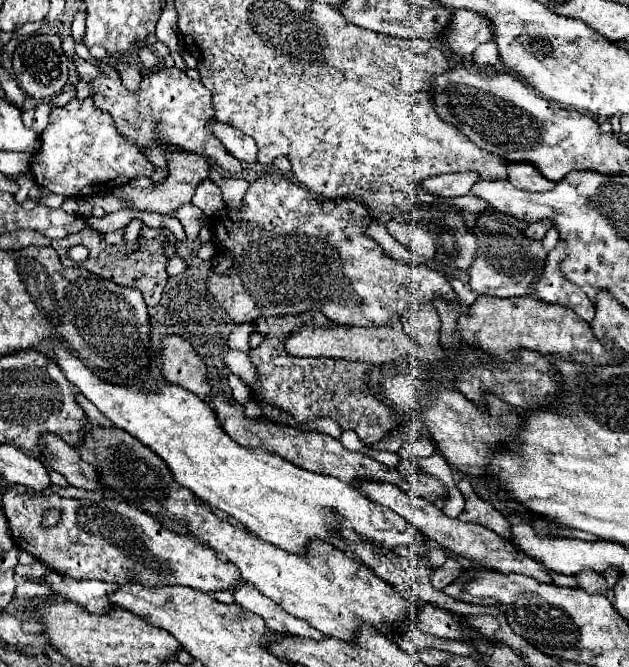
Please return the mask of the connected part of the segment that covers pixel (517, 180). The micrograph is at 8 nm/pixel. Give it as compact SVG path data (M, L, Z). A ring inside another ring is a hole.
M508 162L508 182L520 190L530 190L530 192L546 192L552 190L556 184L548 178L544 178L534 166L526 162Z

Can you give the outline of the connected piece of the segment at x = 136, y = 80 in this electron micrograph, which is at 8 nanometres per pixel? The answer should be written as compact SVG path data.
M118 60L114 64L114 68L120 72L120 78L122 78L122 86L124 88L130 88L134 94L140 90L140 82L142 82L142 76L140 76L140 70L138 66L128 66L126 62Z

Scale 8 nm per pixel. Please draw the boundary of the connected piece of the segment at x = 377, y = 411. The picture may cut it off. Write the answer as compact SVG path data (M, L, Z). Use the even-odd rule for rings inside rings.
M300 314L284 318L258 318L258 332L266 332L266 340L250 350L250 358L260 372L258 394L276 408L286 410L298 422L314 418L332 418L342 430L354 430L358 438L372 446L382 440L392 428L398 426L394 410L368 392L372 370L380 370L366 362L348 362L342 358L296 358L284 352L282 340L286 334L300 326L330 326L322 314Z

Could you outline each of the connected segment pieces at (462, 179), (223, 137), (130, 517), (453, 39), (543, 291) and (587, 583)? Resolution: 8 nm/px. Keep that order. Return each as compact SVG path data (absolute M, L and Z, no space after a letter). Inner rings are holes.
M474 170L456 172L456 174L442 174L436 178L428 178L428 182L422 184L422 188L436 196L464 196L470 192L470 188L480 180L480 174Z
M212 120L208 122L208 130L226 146L226 150L238 158L238 160L244 160L244 162L256 162L256 142L254 138L246 136L242 130L236 130L232 128L230 124L222 124L218 120Z
M22 484L8 486L2 494L2 510L14 544L58 574L74 580L102 580L112 584L120 584L128 578L154 586L180 584L204 590L210 596L242 582L240 572L228 566L220 556L216 558L214 550L190 536L168 530L150 514L92 490L66 486L60 488L60 494L54 494L54 488L56 486L48 486L44 492L32 492ZM48 510L60 512L58 524L42 526Z
M456 10L452 14L452 30L448 30L448 42L442 42L452 50L454 58L468 58L478 44L492 40L492 22L474 10Z
M558 240L556 248L548 254L548 262L546 262L544 274L536 286L534 296L544 302L550 302L550 304L562 304L562 306L574 310L586 322L592 322L592 318L594 318L592 302L588 300L584 290L580 290L580 286L568 282L568 278L560 270L560 264L568 258L566 244L568 242Z
M582 570L580 574L572 574L574 578L576 578L576 582L586 590L586 592L602 592L602 594L606 594L610 600L612 600L612 590L608 590L606 588L606 582L604 582L604 578L600 576L600 574L596 574L596 572L586 572L586 570Z

